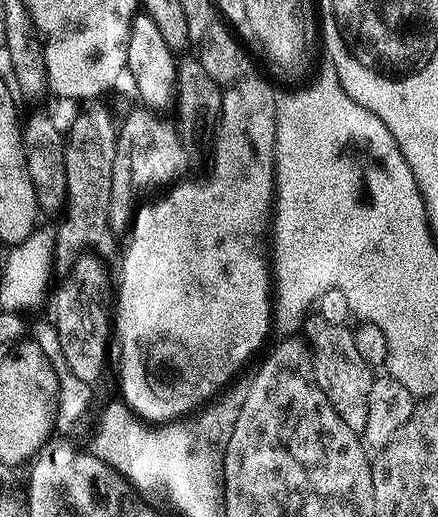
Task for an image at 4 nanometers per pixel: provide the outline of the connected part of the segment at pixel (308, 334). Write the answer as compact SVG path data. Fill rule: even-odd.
M311 312L302 319L302 337L311 350L311 359L315 369L315 379L325 392L333 412L353 428L353 432L362 435L365 420L369 416L369 388L373 381L373 368L361 360L357 347L353 345L352 327L350 325L332 324L330 320L321 320L321 316Z

